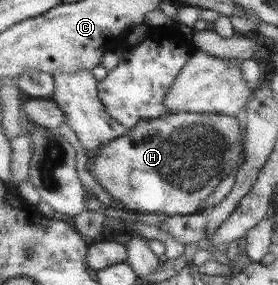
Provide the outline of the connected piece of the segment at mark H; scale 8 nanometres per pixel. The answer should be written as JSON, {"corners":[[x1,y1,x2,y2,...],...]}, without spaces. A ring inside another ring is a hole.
{"corners":[[167,113,101,145,96,156,88,157,87,168,125,210,168,217,197,214,219,184,240,167,242,130,239,117,229,114]]}

